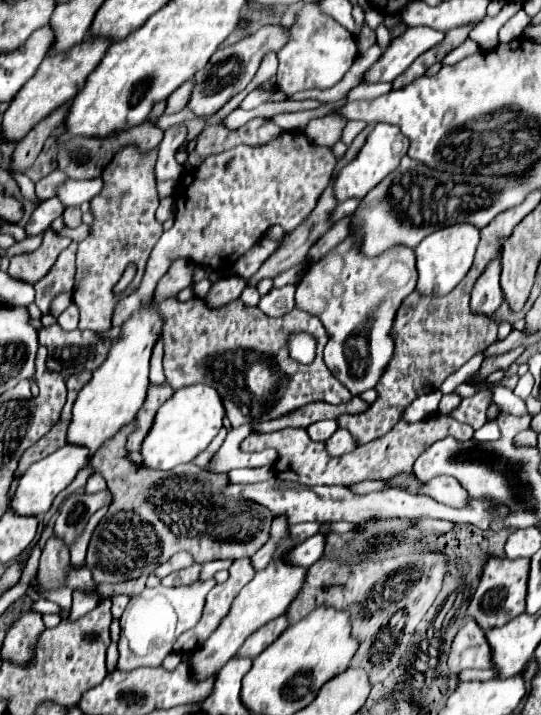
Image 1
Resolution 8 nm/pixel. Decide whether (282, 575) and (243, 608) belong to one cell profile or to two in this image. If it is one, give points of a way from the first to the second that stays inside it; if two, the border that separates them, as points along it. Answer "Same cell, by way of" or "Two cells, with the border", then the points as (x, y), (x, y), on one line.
Same cell, by way of (265, 593)

